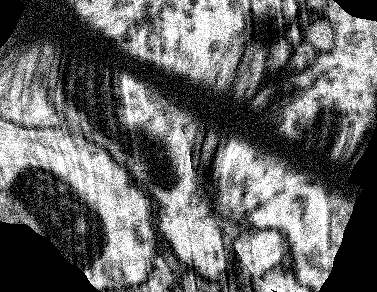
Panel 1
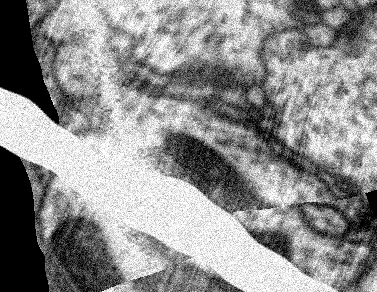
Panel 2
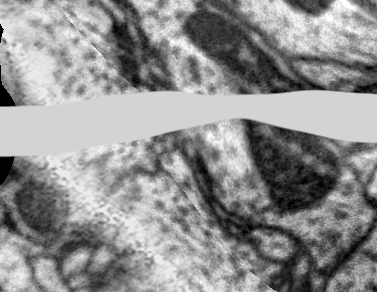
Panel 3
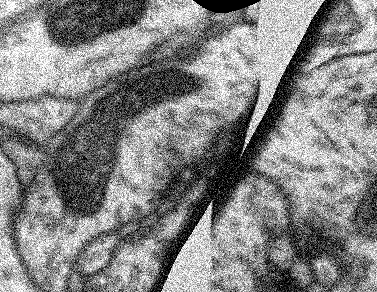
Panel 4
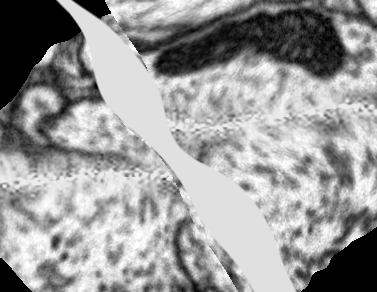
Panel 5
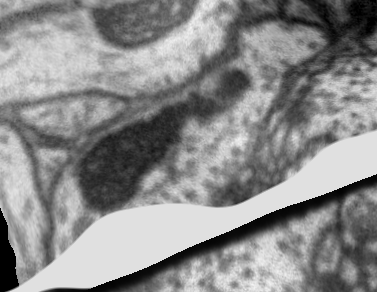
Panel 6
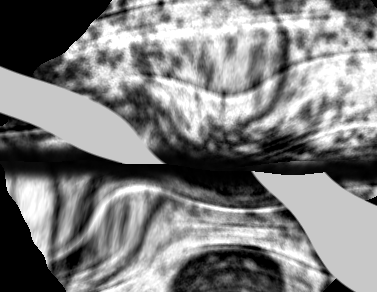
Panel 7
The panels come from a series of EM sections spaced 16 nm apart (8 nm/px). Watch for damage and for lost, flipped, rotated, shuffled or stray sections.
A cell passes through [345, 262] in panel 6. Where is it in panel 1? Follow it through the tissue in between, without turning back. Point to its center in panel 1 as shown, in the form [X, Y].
[279, 52]

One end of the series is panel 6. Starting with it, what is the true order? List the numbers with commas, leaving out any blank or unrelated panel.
6, 1, 7, 5, 4, 2, 3

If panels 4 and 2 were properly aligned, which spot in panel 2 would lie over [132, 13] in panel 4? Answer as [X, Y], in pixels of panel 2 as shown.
[89, 230]

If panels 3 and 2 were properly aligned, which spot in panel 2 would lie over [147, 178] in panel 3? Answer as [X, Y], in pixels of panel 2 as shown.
[271, 68]

